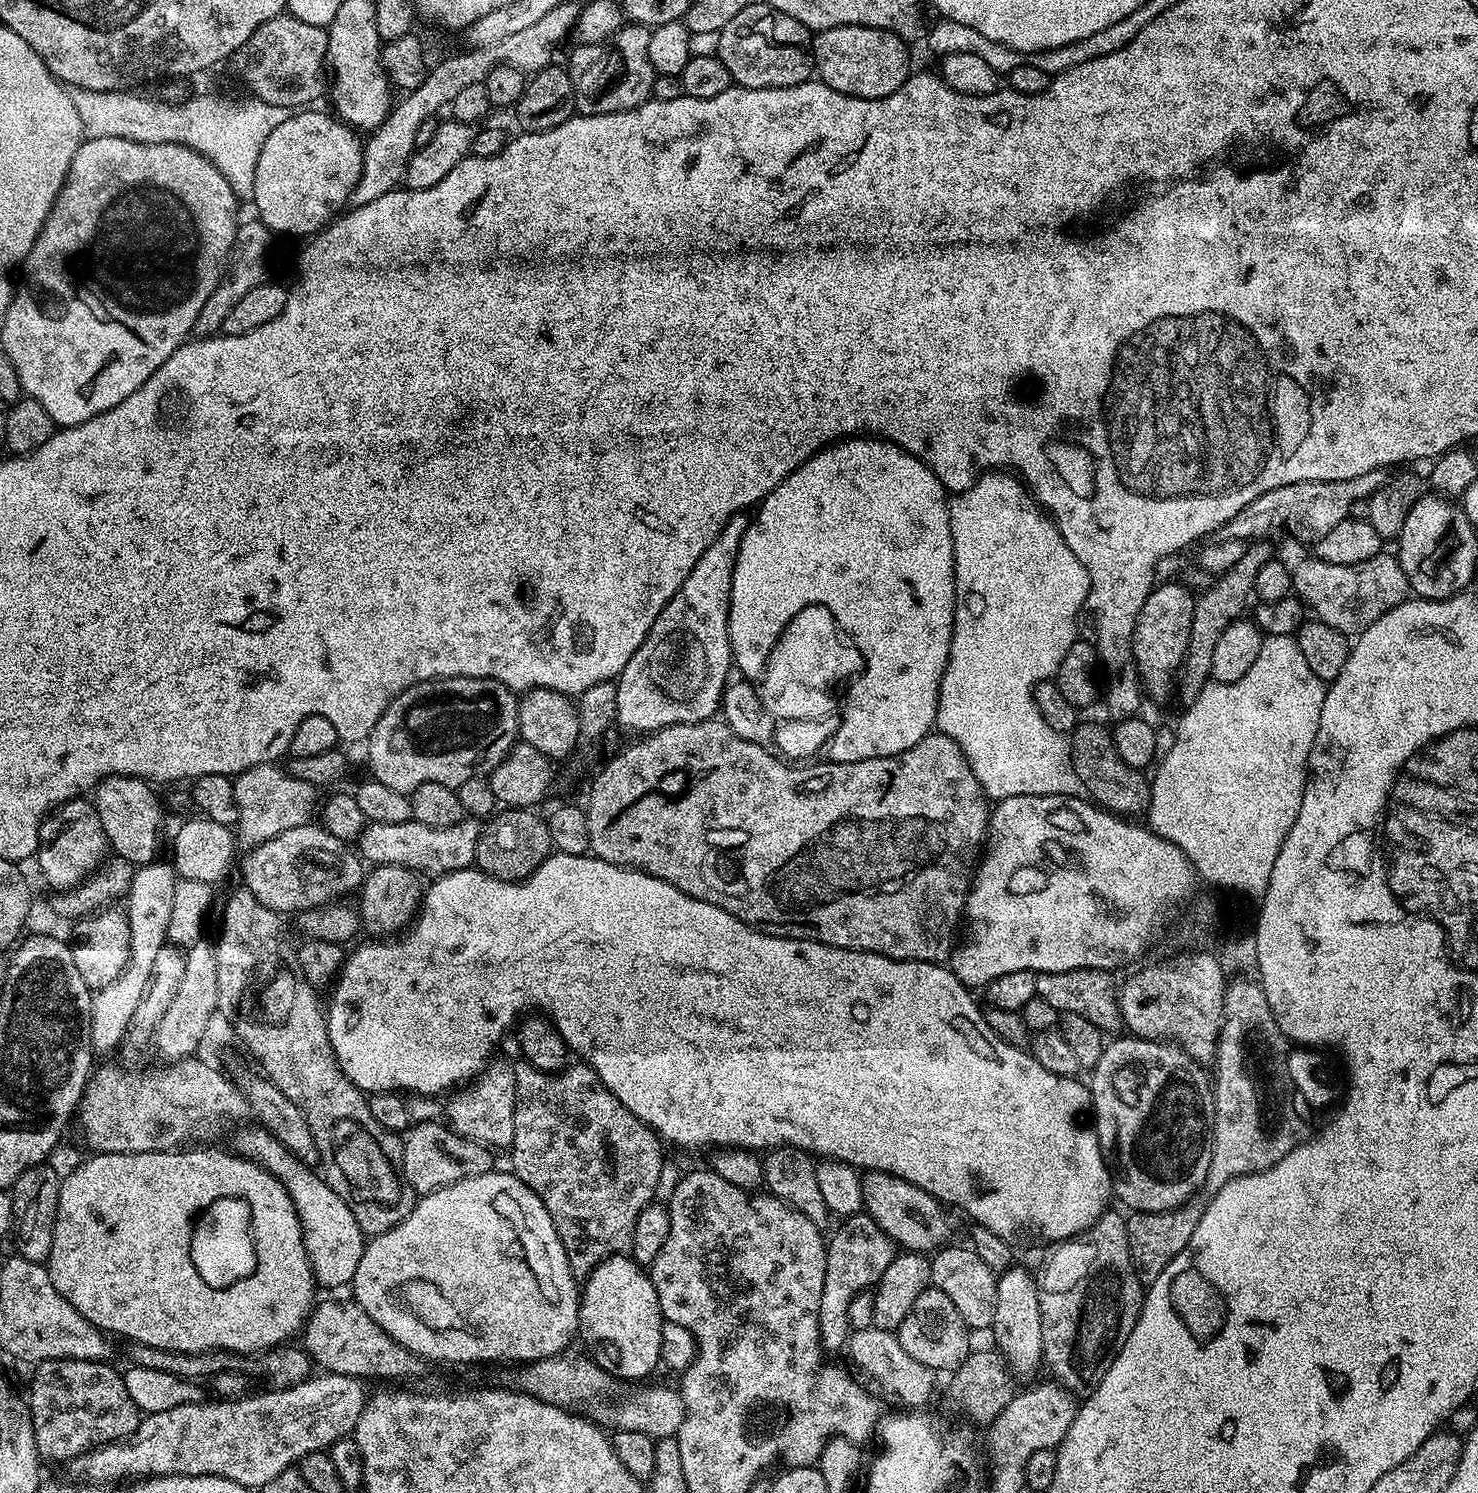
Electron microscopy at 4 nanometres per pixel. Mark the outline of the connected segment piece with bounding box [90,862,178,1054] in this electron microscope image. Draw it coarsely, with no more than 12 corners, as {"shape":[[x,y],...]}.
{"shape":[[171,863],[139,865],[126,970],[92,997],[93,1053],[115,1053],[168,944]]}

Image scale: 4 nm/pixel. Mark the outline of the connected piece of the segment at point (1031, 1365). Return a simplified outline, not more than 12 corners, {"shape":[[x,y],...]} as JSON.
{"shape":[[1036,1276],[996,1278],[995,1347],[1017,1377],[1044,1359]]}

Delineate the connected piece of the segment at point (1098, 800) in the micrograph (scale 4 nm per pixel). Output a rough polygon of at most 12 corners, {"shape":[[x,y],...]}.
{"shape":[[1077,723],[1074,774],[1099,807],[1147,813],[1150,780],[1118,758],[1112,733]]}

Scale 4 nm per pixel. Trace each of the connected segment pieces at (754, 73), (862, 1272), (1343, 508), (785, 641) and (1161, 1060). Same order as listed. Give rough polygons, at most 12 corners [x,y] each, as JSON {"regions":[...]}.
{"regions":[[[766,2],[726,23],[716,55],[741,88],[814,76],[813,33]],[[866,1212],[827,1241],[823,1351],[847,1345],[850,1302],[898,1254]],[[1349,480],[1266,490],[1216,529],[1217,541],[1288,531],[1311,545],[1384,485]],[[826,606],[784,627],[758,681],[776,722],[837,711],[864,657]],[[1109,1039],[1086,1087],[1115,1199],[1181,1208],[1212,1149],[1210,1076]]]}

